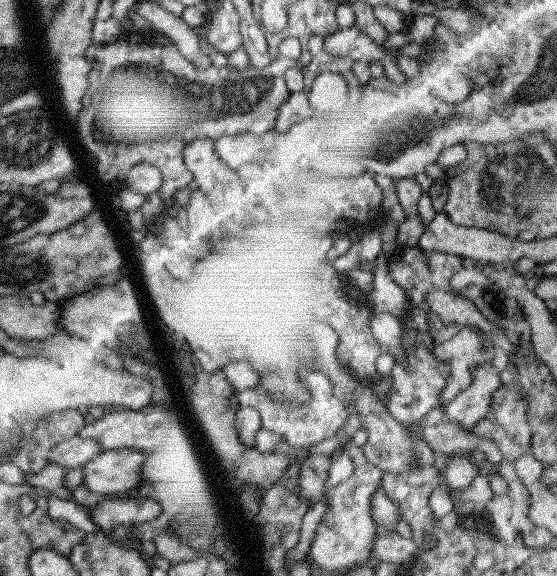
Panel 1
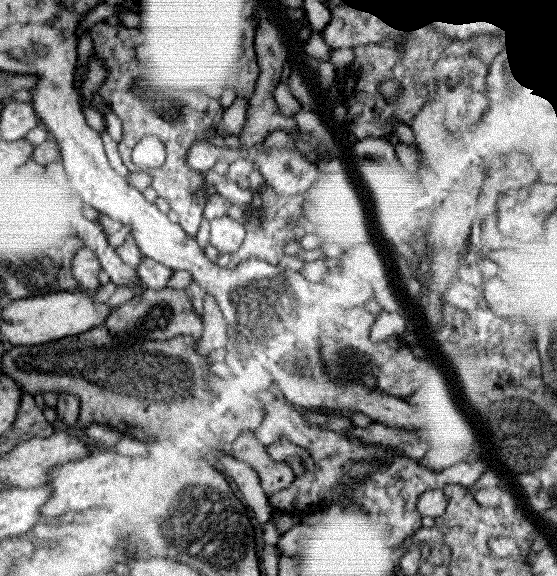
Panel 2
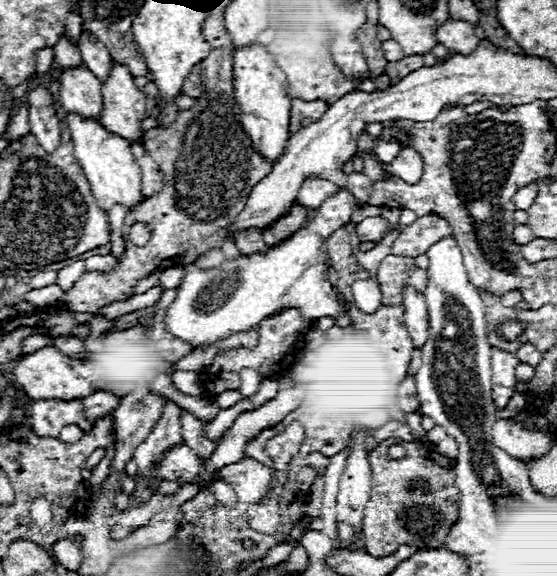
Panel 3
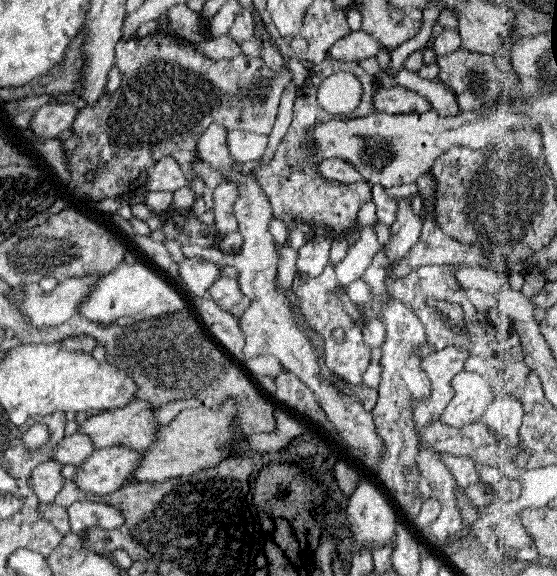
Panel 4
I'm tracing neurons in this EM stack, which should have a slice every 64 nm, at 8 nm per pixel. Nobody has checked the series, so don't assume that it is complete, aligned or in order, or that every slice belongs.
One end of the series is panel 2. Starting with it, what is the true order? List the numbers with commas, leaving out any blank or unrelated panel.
2, 3, 1, 4

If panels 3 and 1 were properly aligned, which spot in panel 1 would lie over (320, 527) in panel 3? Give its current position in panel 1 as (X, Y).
(529, 284)

